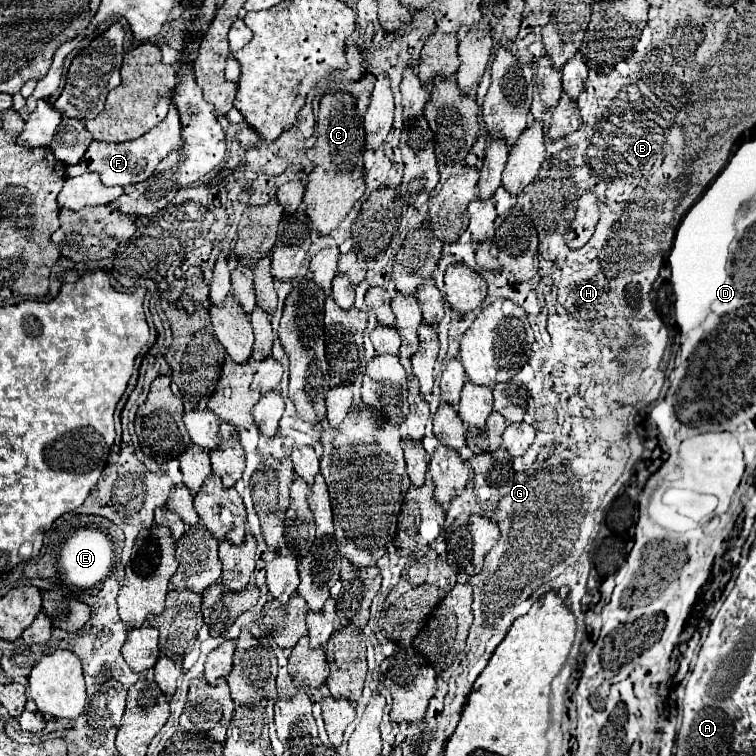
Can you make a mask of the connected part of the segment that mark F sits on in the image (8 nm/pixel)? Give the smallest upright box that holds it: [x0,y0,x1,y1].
[66,103,182,187]

